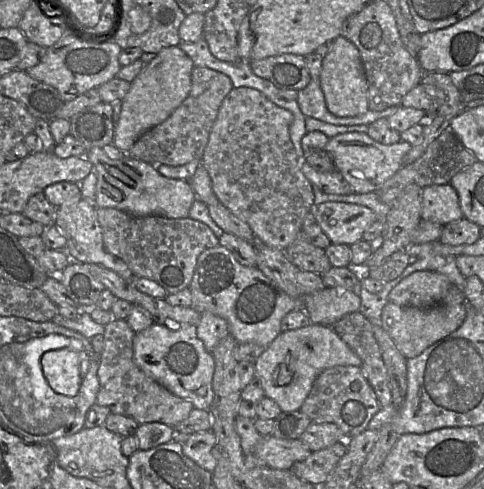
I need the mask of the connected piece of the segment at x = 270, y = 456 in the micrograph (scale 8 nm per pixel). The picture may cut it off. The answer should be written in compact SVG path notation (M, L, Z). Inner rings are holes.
M273 436L263 437L256 448L258 458L277 470L290 470L294 463L306 460L311 453L301 439L283 440Z

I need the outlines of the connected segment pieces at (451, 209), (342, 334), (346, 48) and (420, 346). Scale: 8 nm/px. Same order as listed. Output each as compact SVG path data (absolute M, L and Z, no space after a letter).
M450 184L423 188L421 218L442 225L462 219L456 190Z
M359 311L349 313L338 320L332 329L361 359L365 378L375 392L381 408L392 405L387 370L380 347L373 334L373 325Z
M343 36L332 41L332 47L322 58L319 76L321 89L328 110L338 117L351 117L365 114L368 110L368 83L357 47Z
M451 286L442 303L431 308L406 307L388 302L382 310L380 325L389 334L398 351L406 359L411 359L458 329L465 320L466 310L467 301L463 291Z

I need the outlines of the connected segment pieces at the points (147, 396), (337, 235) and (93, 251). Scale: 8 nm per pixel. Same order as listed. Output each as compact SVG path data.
M114 319L104 326L104 349L98 356L99 390L95 404L107 407L110 414L132 418L138 424L157 422L173 428L186 419L194 407L189 401L169 392L136 366L133 360L134 335L135 332L126 320Z
M323 202L310 211L332 244L351 246L377 218L369 208L352 203Z
M81 199L73 205L62 205L56 210L54 225L59 228L66 240L65 251L74 263L97 264L117 273L125 281L134 283L134 275L128 266L118 257L111 255L104 248L102 230L96 215L96 207Z

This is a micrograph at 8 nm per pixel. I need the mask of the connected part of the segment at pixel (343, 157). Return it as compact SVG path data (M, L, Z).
M350 132L337 134L329 138L324 150L331 156L334 167L349 183L357 194L377 191L388 179L403 166L403 157L412 145L401 140L398 143L384 145L373 140L367 133Z

